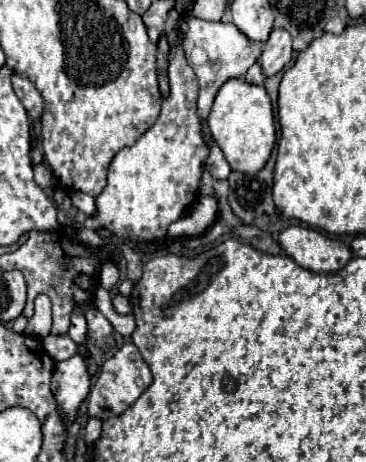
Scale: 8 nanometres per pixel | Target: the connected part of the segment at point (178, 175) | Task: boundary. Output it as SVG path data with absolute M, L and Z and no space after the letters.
M181 46L169 52L169 86L171 86L171 94L167 100L163 100L157 122L133 146L123 148L113 158L109 172L107 172L107 186L95 198L97 212L89 216L83 222L83 230L77 232L82 243L93 247L102 246L103 238L97 233L99 228L107 228L113 236L123 238L123 240L133 240L133 242L161 240L167 234L167 226L179 220L189 210L189 206L197 200L199 182L201 182L201 164L207 160L209 148L203 142L201 122L197 116L197 94L199 94L197 76L193 68L187 64Z

